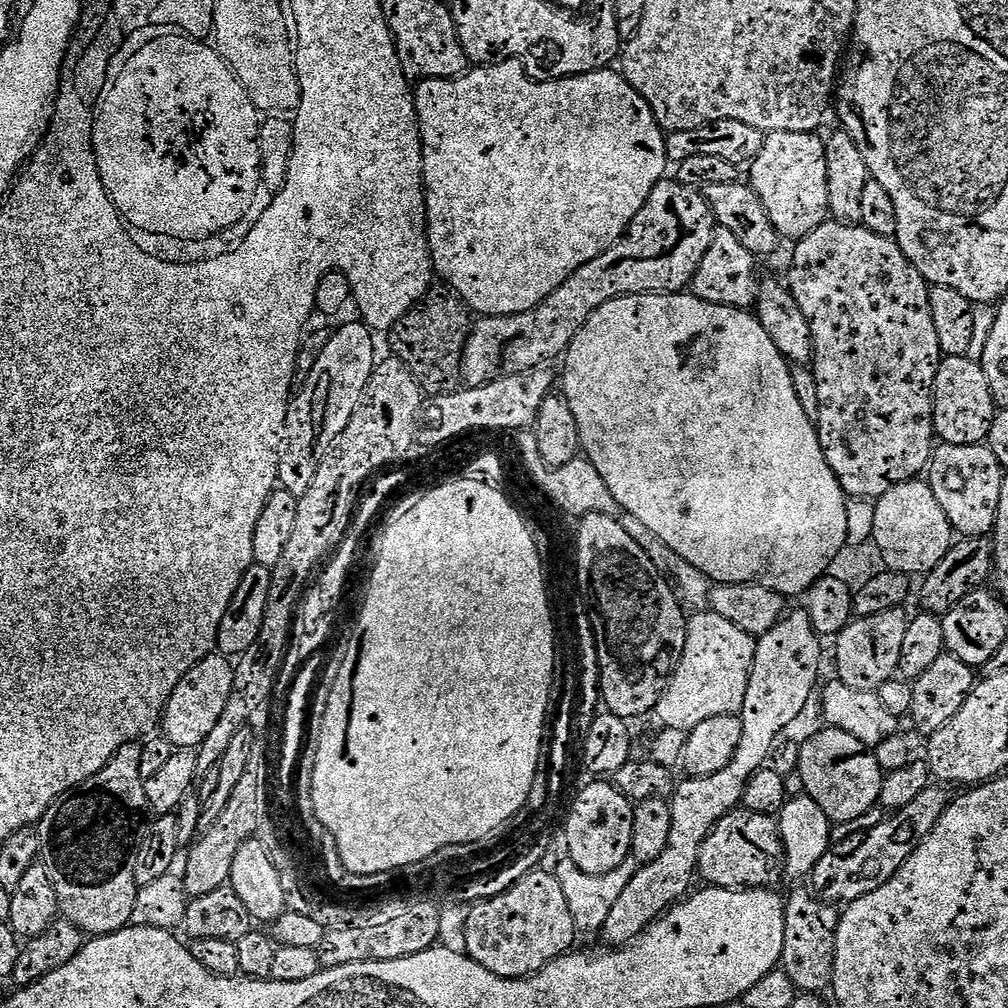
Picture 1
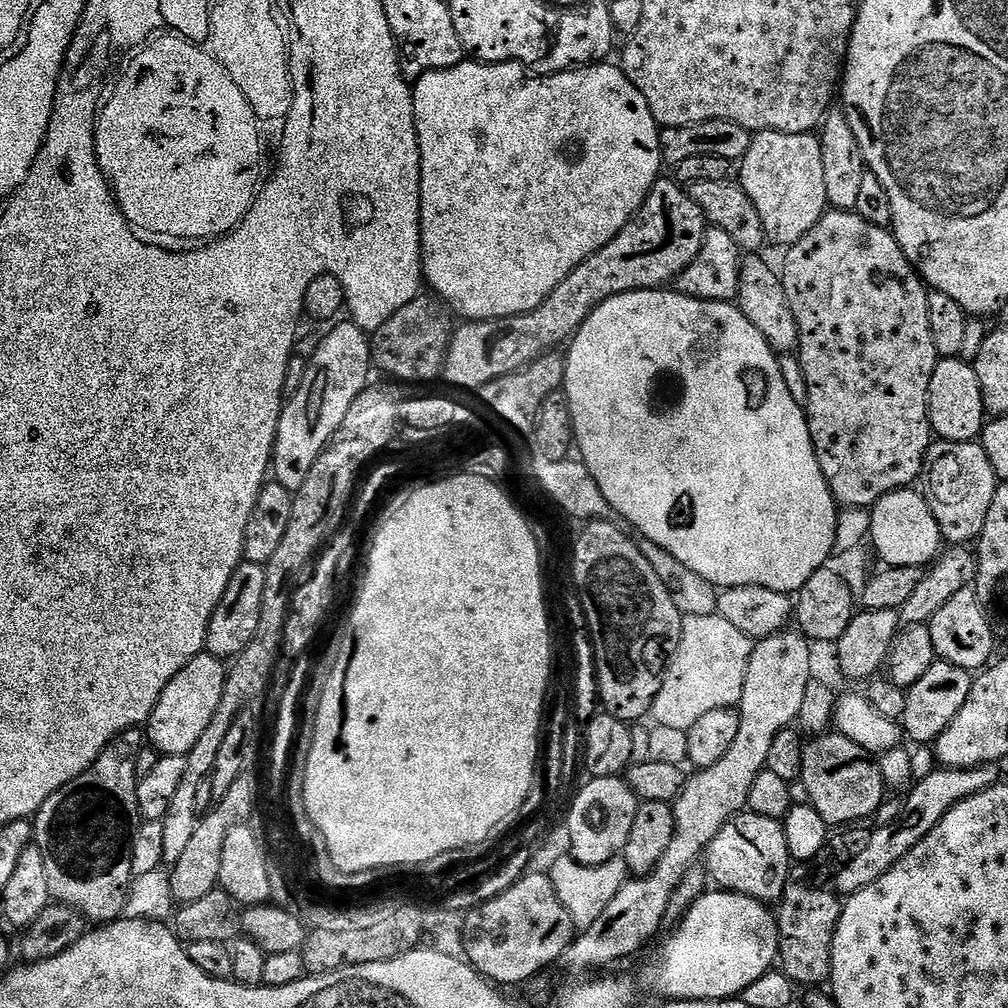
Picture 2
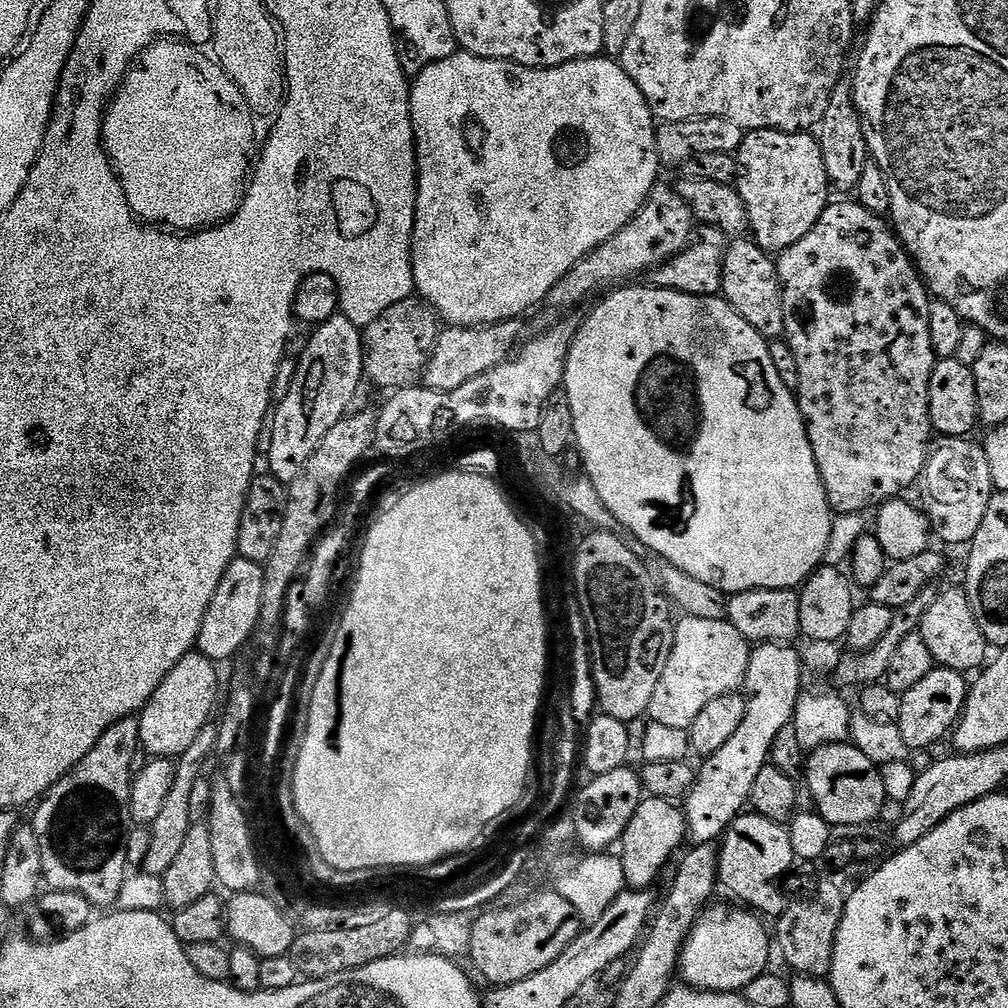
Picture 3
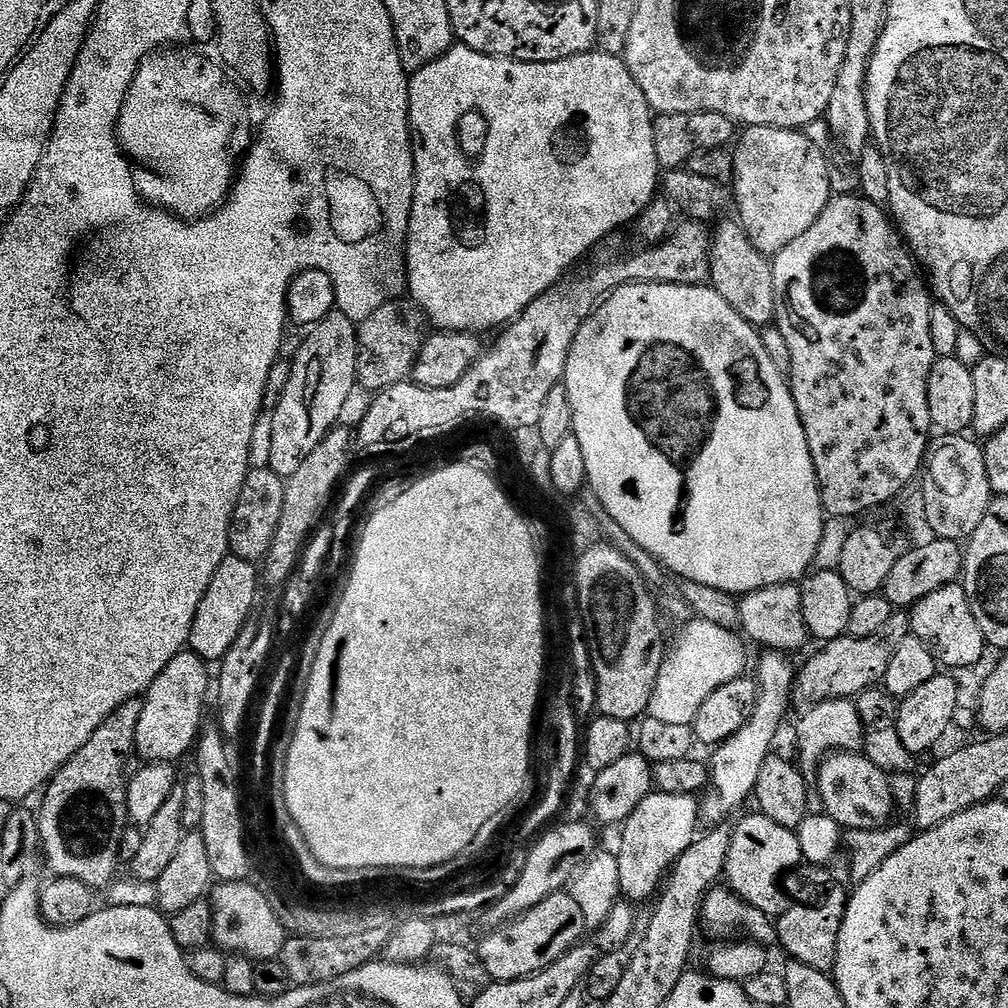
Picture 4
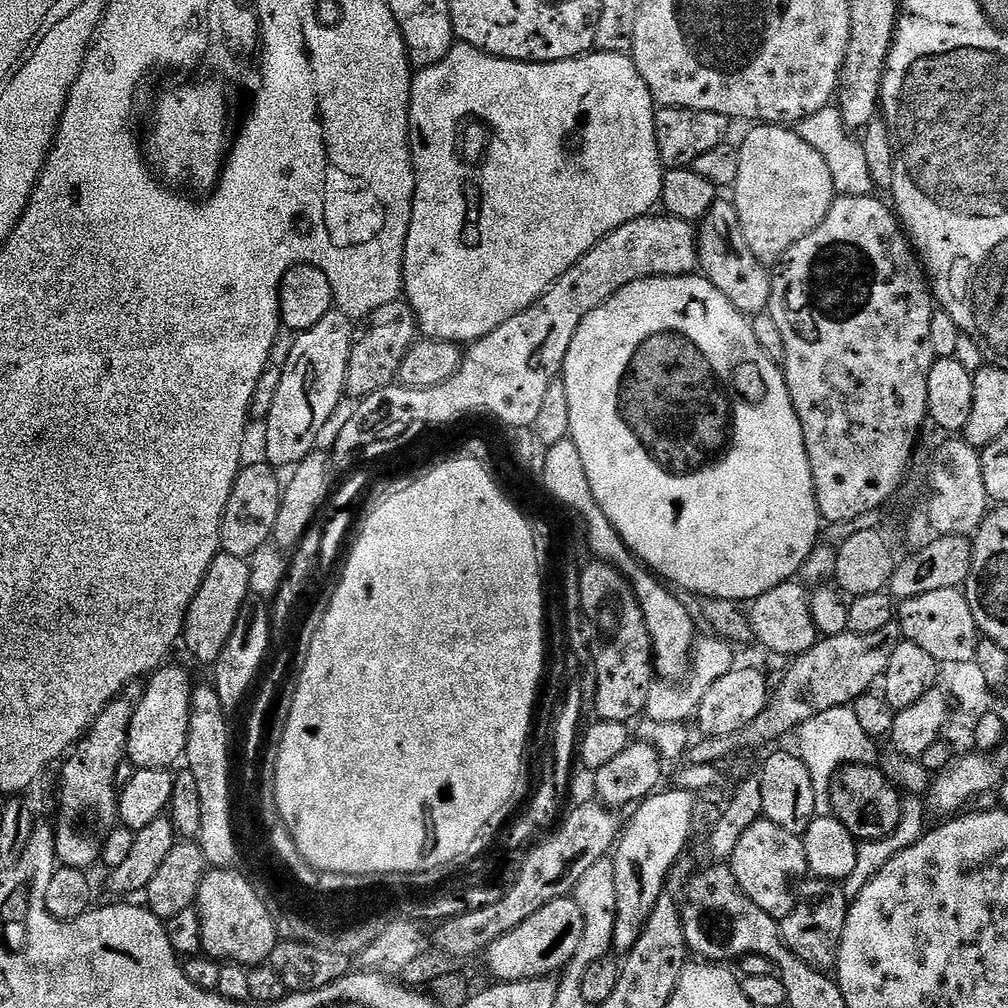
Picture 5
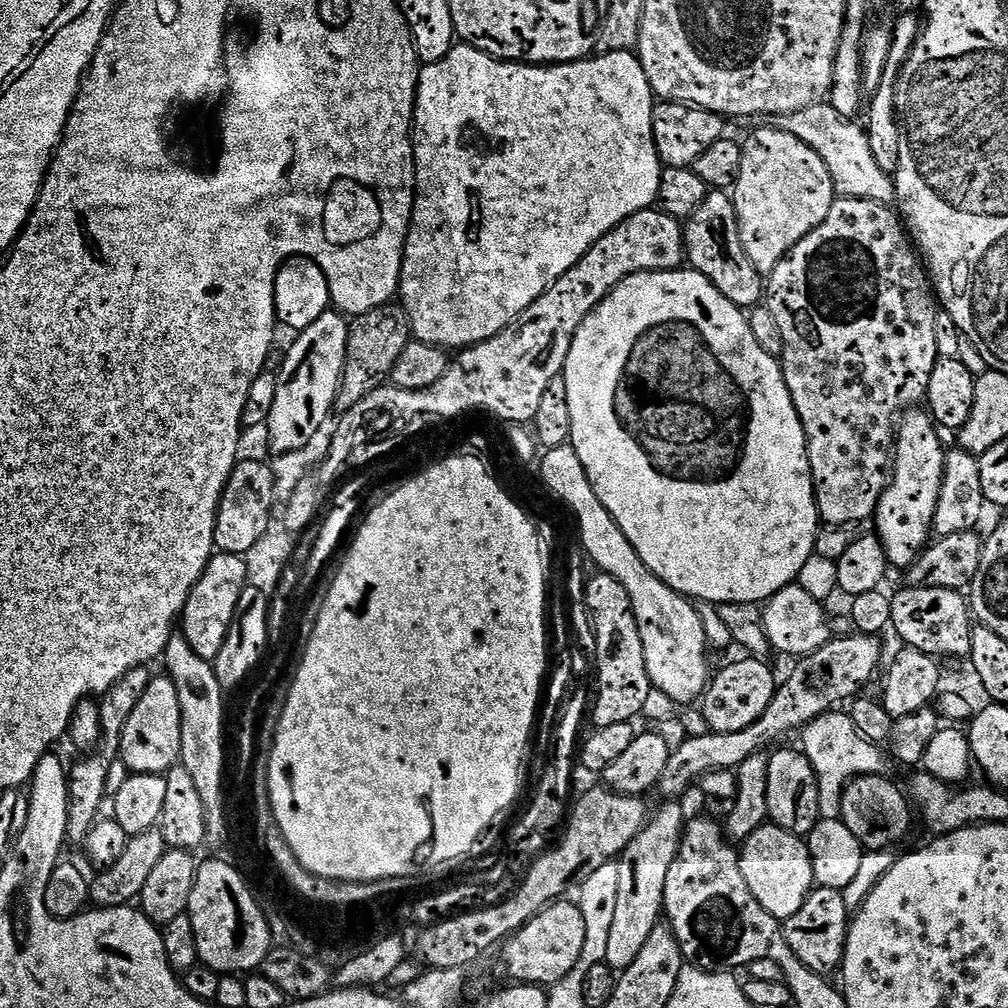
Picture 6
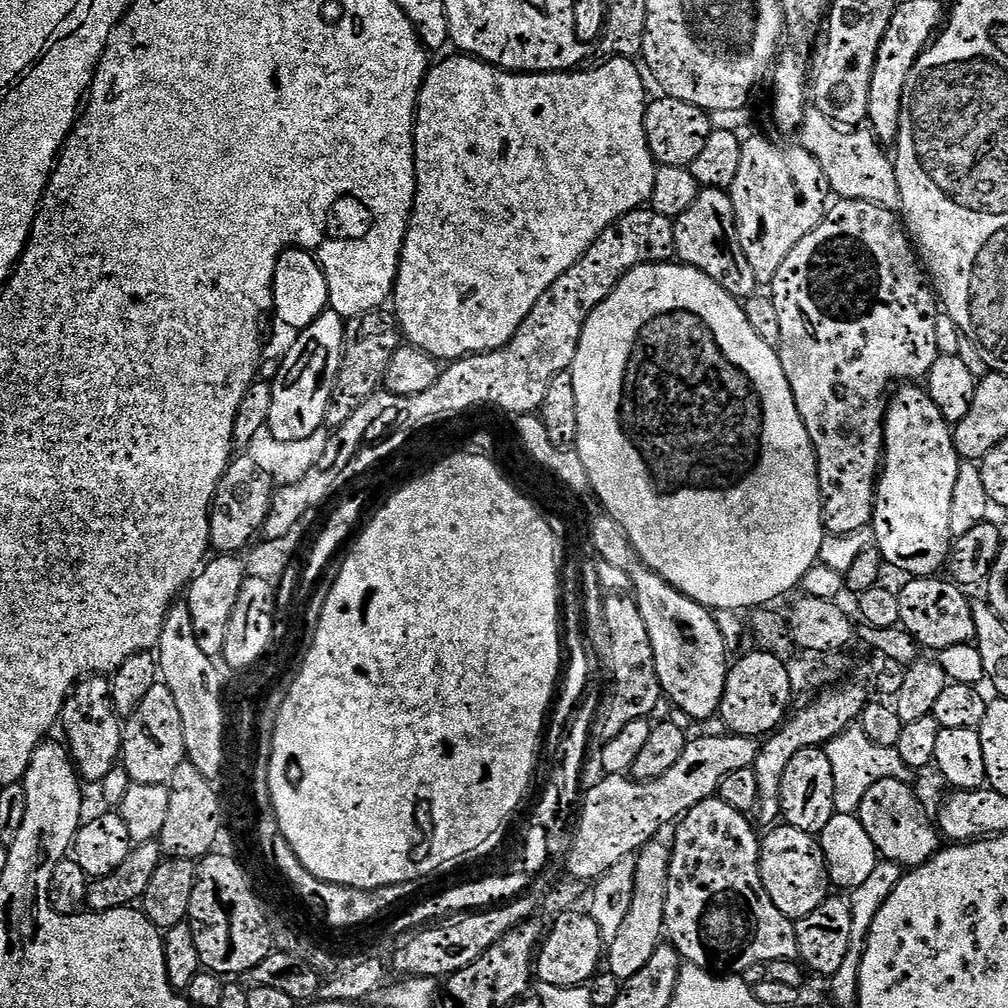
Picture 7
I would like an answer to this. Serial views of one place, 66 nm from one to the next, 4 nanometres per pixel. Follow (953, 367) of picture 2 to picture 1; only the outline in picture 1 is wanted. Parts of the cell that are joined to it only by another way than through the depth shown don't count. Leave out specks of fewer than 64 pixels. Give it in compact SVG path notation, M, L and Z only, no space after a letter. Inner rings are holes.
M968 354L944 356L941 359L932 387L932 426L935 435L943 443L958 446L985 443L997 411L990 386L986 383L986 374L979 362Z

